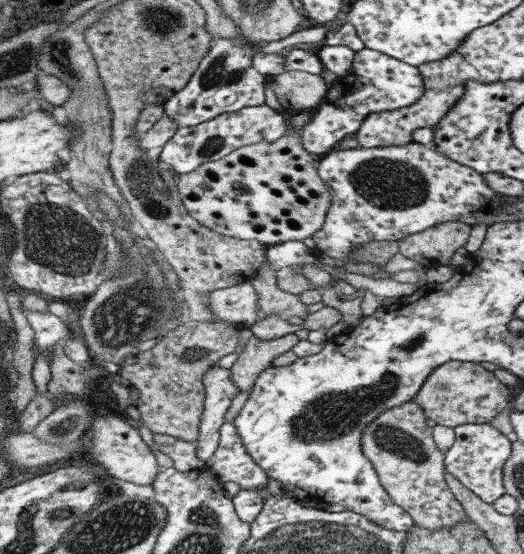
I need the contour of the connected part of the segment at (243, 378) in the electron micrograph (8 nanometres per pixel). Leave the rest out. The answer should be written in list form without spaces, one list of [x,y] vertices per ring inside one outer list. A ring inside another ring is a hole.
[[[295,333],[273,340],[261,340],[252,335],[230,367],[232,381],[239,392],[251,389],[259,374],[272,366],[272,360],[290,350],[299,341]]]

